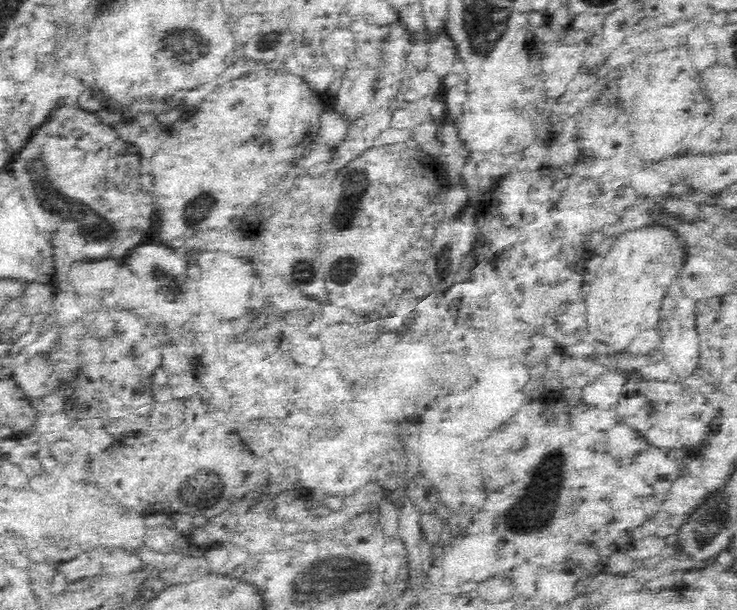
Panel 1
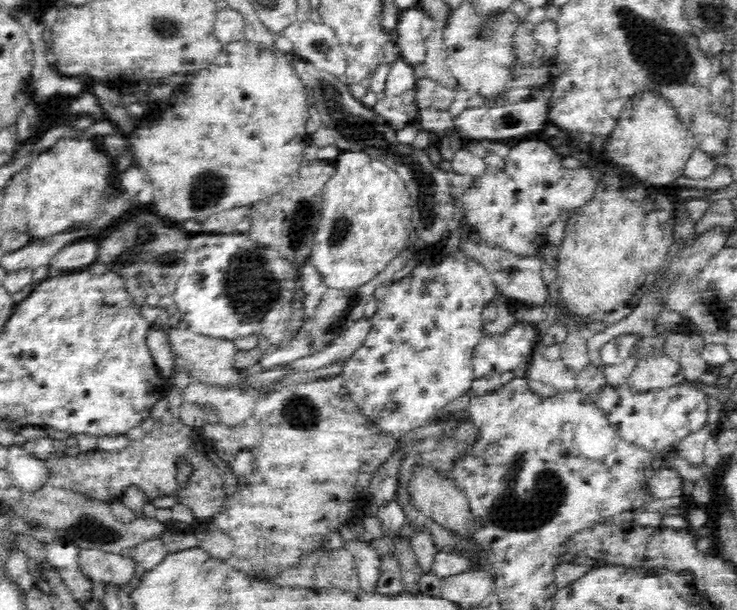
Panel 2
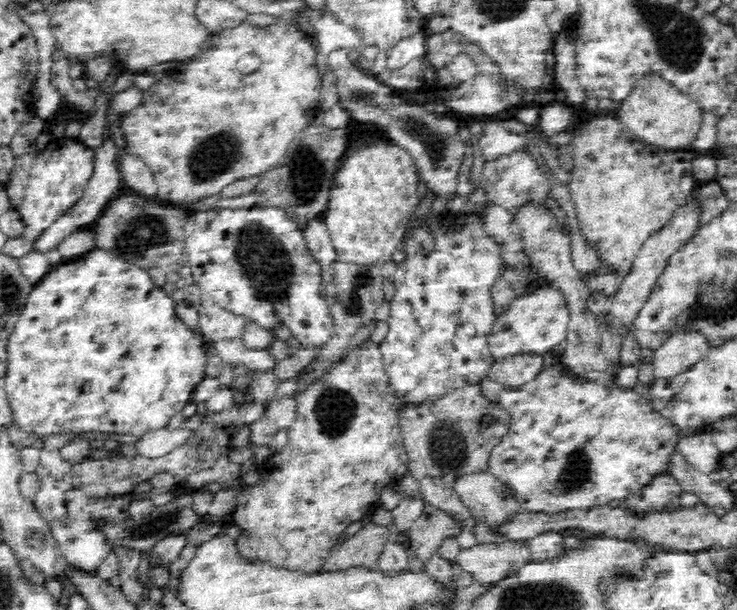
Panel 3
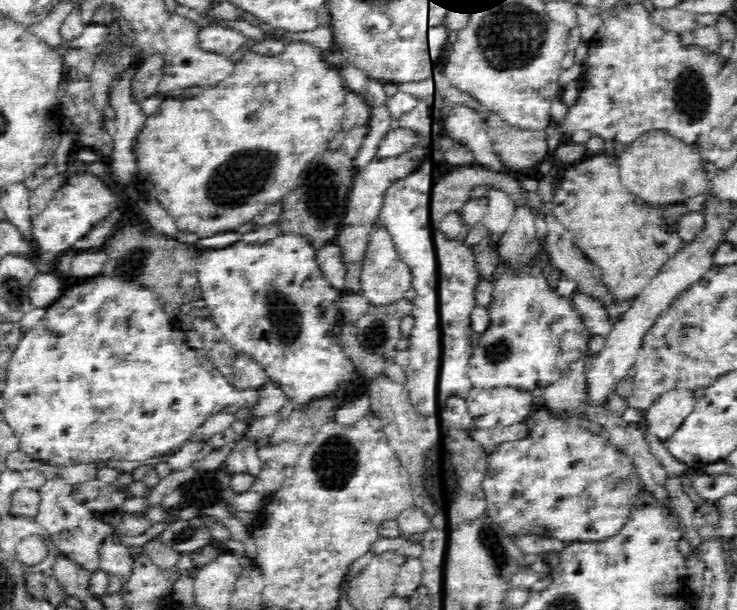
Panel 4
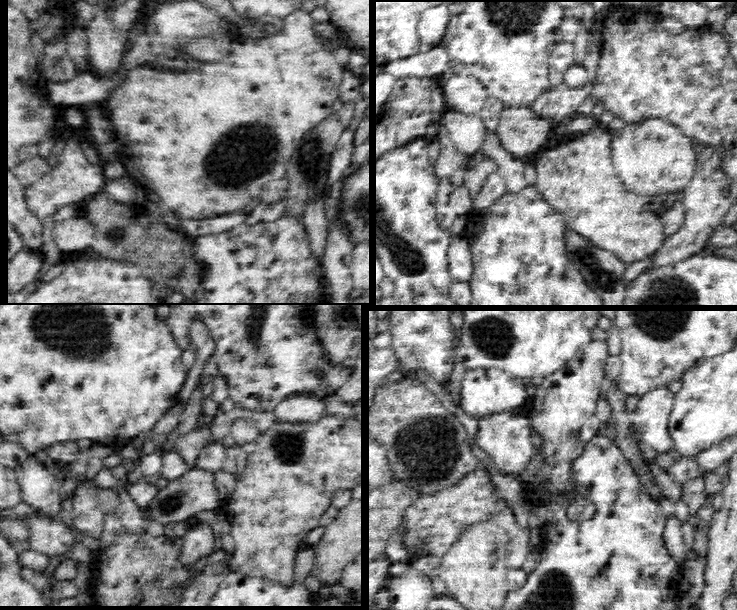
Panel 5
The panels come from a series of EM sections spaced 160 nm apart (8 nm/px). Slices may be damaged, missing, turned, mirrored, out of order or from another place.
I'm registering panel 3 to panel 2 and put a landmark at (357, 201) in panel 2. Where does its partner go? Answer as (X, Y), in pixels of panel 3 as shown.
(361, 177)

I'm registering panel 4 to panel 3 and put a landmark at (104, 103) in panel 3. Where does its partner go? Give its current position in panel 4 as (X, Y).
(121, 129)

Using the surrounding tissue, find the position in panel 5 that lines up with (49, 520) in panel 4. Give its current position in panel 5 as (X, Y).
(30, 499)

